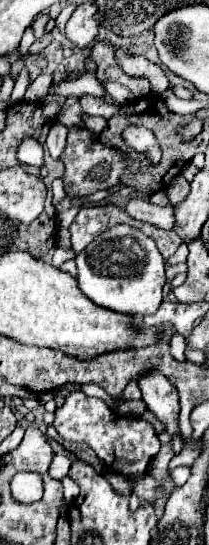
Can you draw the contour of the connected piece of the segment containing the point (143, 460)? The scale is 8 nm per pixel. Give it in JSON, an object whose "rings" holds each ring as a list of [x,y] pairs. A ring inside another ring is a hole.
{"rings":[[[70,394],[64,406],[56,412],[54,428],[58,434],[68,442],[86,442],[96,452],[96,456],[106,464],[112,466],[124,478],[132,478],[138,474],[148,472],[152,458],[161,448],[160,440],[154,432],[154,426],[146,420],[120,416],[112,412],[102,400],[88,398],[86,394]],[[110,450],[112,450],[112,464],[110,464]]]}

